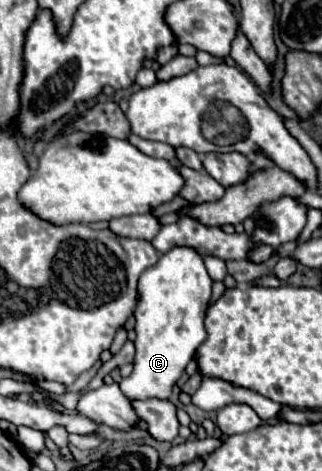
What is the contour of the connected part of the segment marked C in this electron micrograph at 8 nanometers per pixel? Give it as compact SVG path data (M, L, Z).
M173 247L171 251L167 251L157 265L153 265L151 269L147 269L147 273L143 273L143 277L139 277L139 305L135 309L135 347L137 347L137 355L133 361L133 373L125 379L119 381L119 389L121 393L131 399L169 399L173 385L177 383L177 379L181 377L181 373L185 371L187 363L195 357L195 351L199 349L199 345L205 341L207 333L203 327L203 319L205 319L205 311L211 299L211 277L205 269L203 259L199 257L199 253L191 247Z

